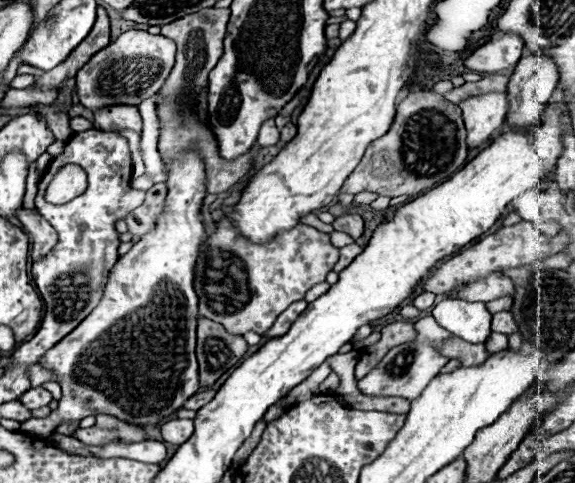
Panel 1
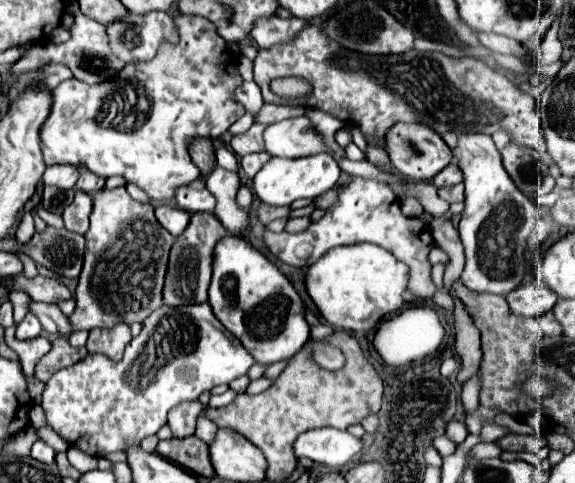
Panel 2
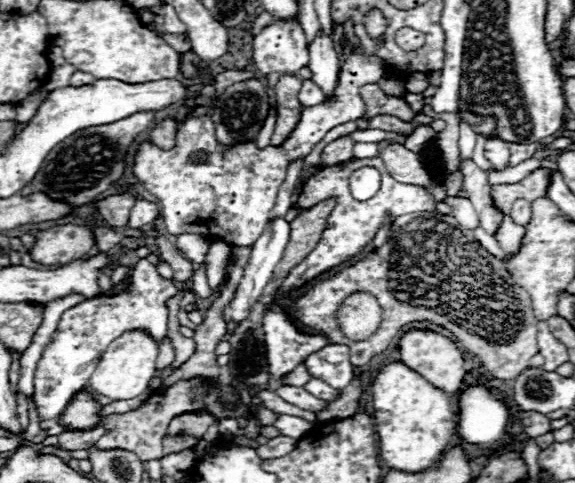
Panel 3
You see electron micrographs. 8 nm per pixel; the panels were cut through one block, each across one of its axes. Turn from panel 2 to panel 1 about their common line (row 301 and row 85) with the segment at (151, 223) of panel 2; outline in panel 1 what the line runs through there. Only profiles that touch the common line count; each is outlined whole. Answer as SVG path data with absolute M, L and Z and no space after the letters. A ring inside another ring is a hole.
M128 30L124 34L118 36L118 40L114 40L112 44L108 44L104 50L100 50L100 54L104 56L104 60L100 60L98 64L92 66L92 58L90 62L86 62L80 72L76 74L76 92L80 98L80 104L86 106L88 110L100 110L106 106L118 106L118 104L126 104L126 106L138 106L142 100L154 96L164 80L168 78L172 66L174 66L174 56L176 56L176 44L174 40L162 36L162 34L148 34L144 30Z

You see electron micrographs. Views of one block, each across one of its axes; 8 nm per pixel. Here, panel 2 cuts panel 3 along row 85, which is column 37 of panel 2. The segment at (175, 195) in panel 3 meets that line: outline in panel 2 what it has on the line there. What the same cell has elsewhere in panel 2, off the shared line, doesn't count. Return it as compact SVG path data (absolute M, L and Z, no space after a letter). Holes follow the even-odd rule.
M38 336L38 338L32 338L32 340L16 340L16 338L8 338L6 342L18 356L20 356L20 362L22 362L22 368L28 376L34 376L34 370L36 370L36 364L38 360L50 350L50 340L44 338L44 336Z

